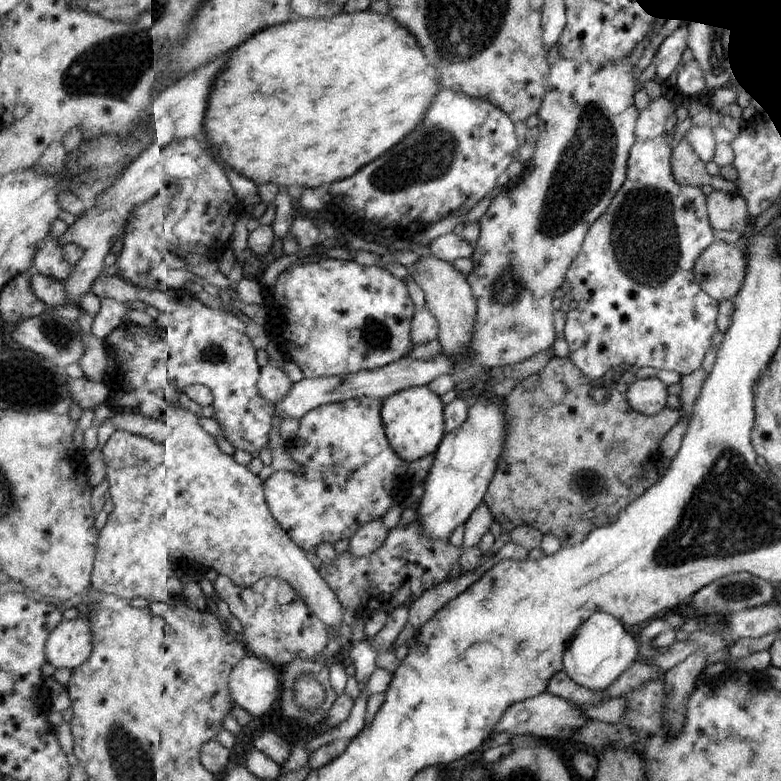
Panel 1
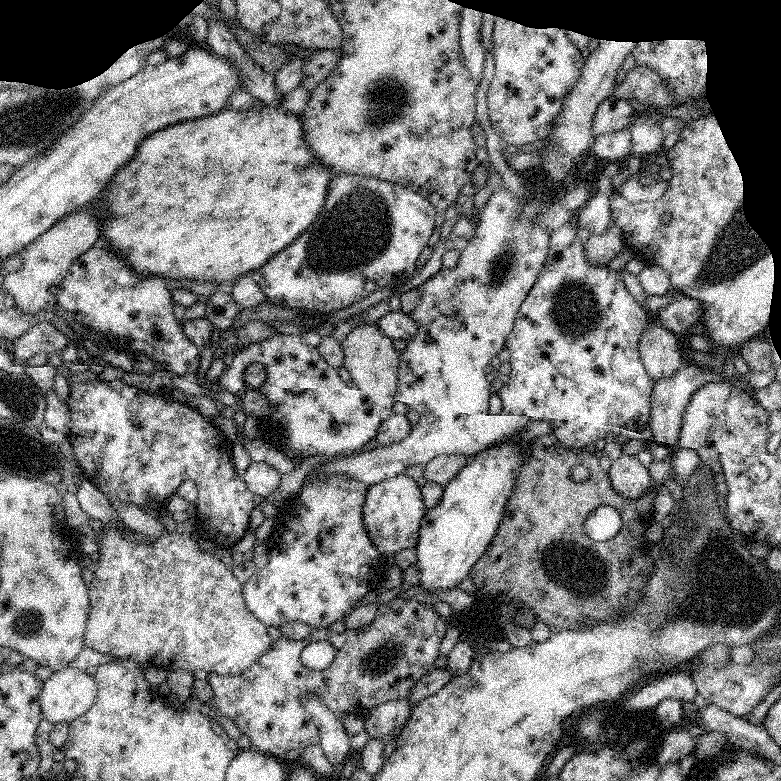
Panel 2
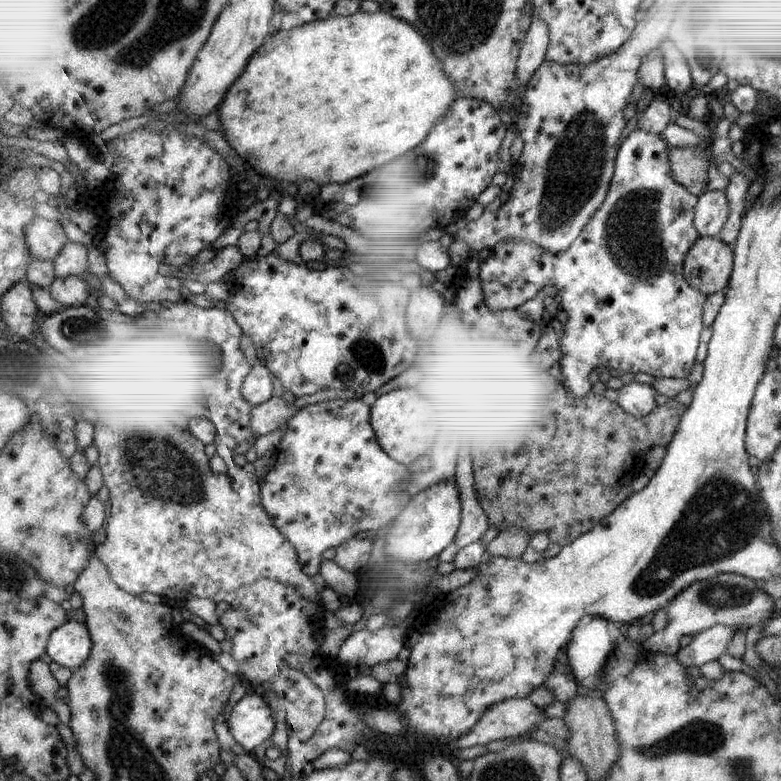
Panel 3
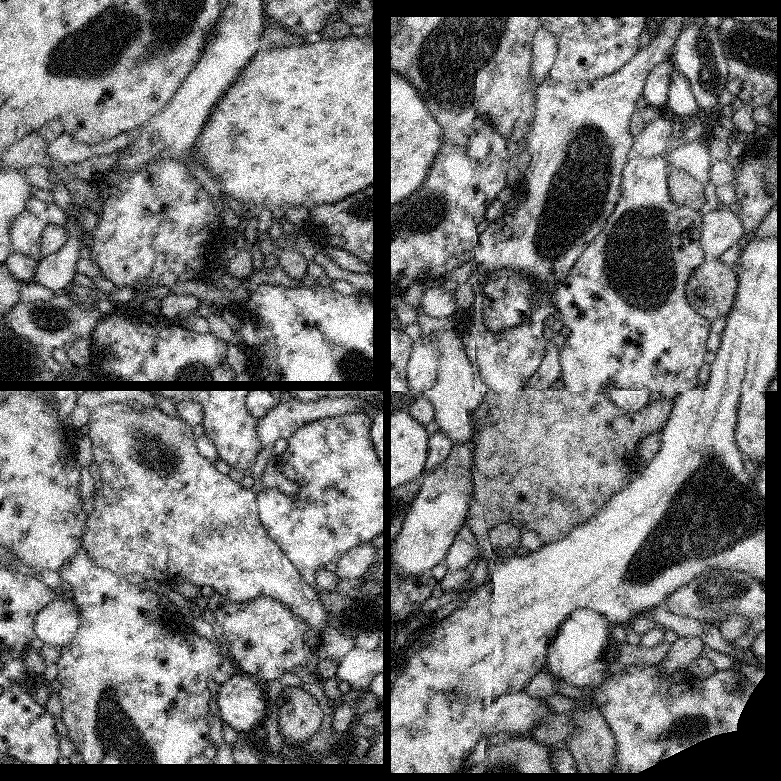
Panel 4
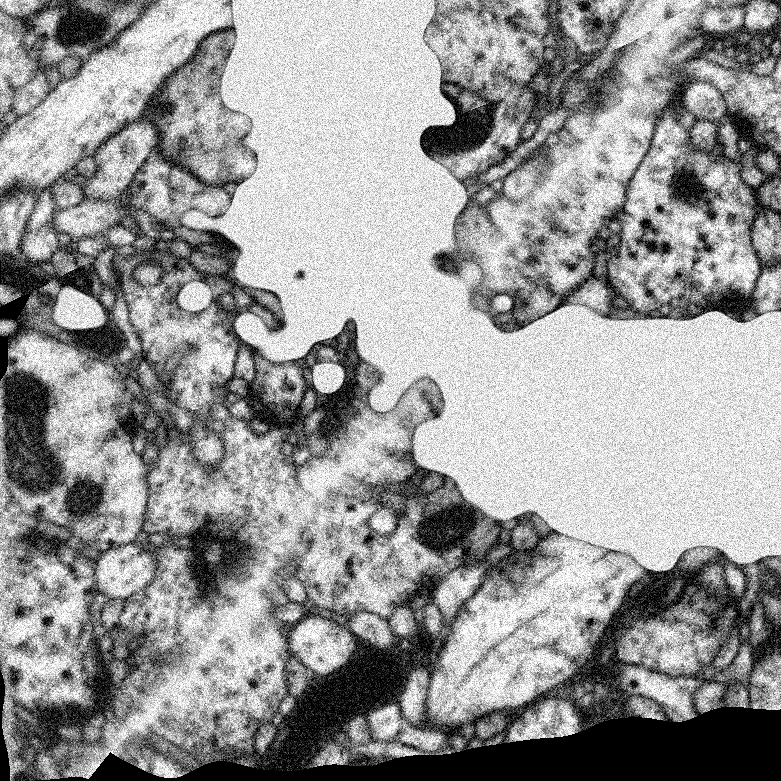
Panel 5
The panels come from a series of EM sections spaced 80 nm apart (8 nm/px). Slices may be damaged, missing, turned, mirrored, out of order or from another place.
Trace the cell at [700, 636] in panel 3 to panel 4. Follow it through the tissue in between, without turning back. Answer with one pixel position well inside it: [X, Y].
[683, 651]

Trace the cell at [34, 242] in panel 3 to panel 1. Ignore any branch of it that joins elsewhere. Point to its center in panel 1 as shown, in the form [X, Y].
[49, 260]

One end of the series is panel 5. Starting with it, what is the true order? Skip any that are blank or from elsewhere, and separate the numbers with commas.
5, 2, 1, 4, 3

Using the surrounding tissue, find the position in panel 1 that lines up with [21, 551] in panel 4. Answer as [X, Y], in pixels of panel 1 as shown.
[28, 575]

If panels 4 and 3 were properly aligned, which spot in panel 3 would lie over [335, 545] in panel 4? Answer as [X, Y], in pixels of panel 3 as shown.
[336, 532]

